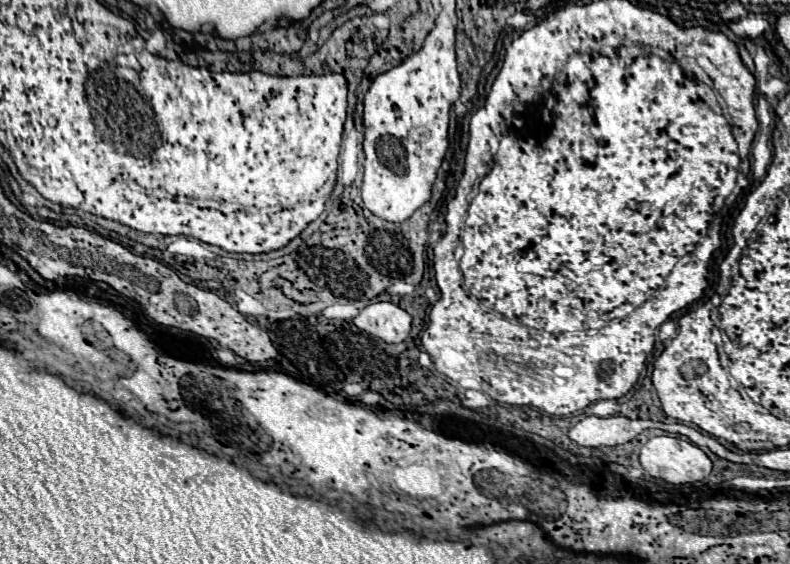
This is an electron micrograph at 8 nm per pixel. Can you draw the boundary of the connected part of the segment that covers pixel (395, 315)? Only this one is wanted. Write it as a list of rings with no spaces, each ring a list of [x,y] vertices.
[[[377,301],[359,311],[353,323],[385,343],[401,343],[411,331],[411,315],[391,301]]]

